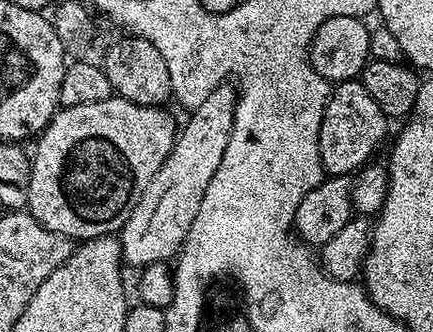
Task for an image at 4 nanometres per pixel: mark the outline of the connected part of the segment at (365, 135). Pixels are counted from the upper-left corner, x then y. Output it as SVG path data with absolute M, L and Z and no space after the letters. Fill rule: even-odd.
M350 79L332 86L319 130L319 156L328 176L351 175L372 158L379 142L387 135L387 114L373 101L369 89L359 79Z

